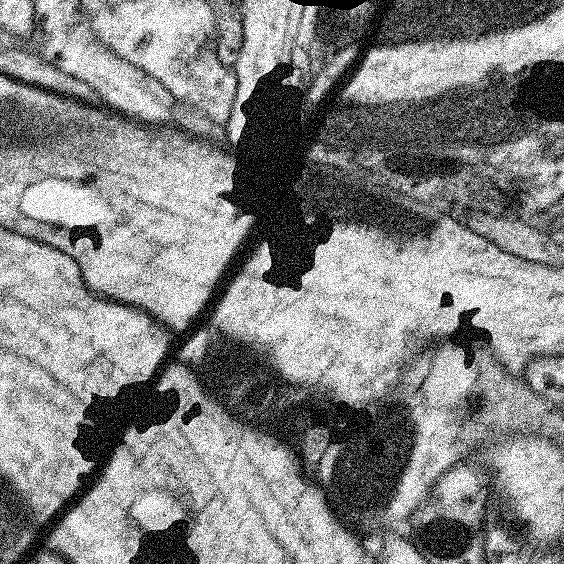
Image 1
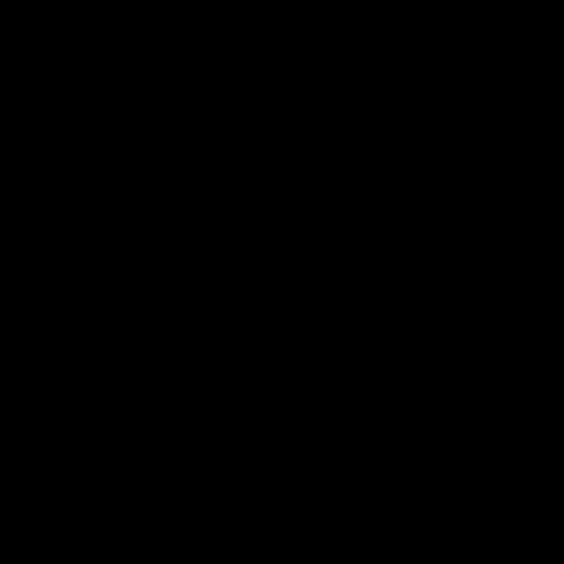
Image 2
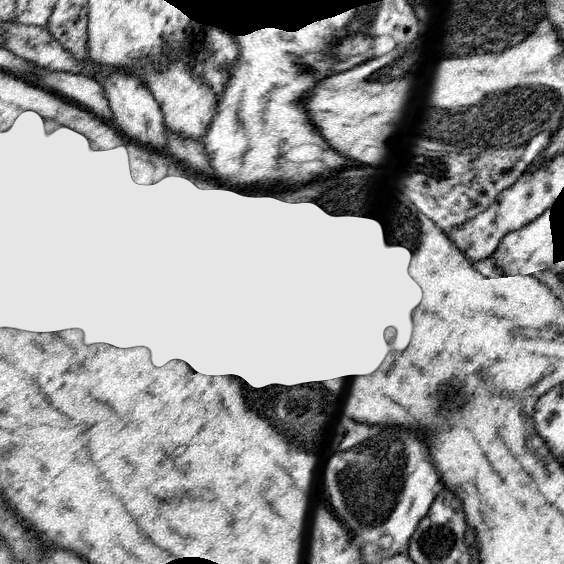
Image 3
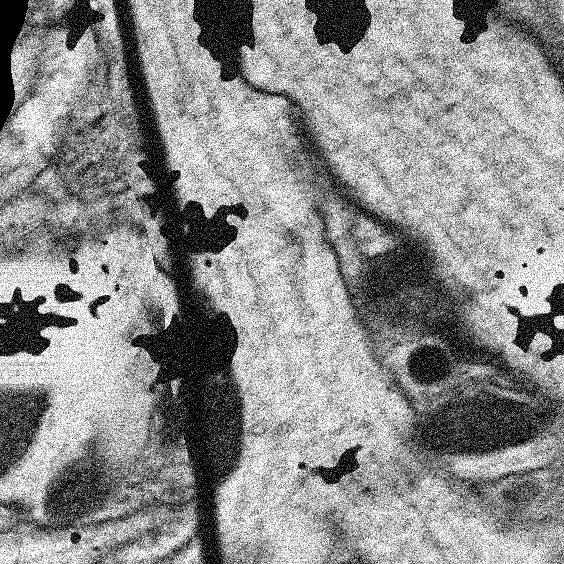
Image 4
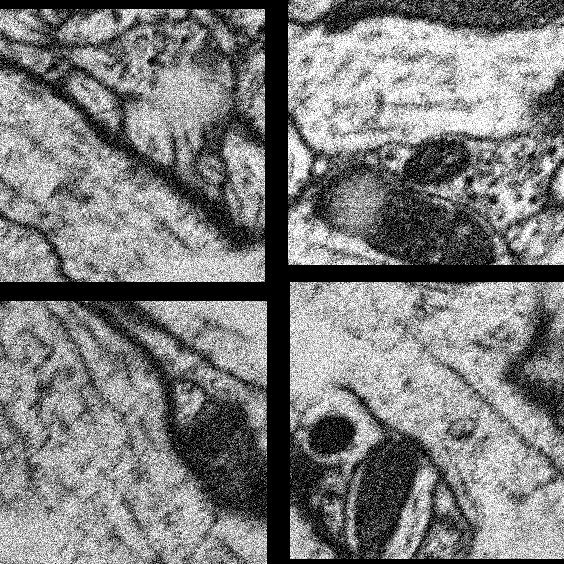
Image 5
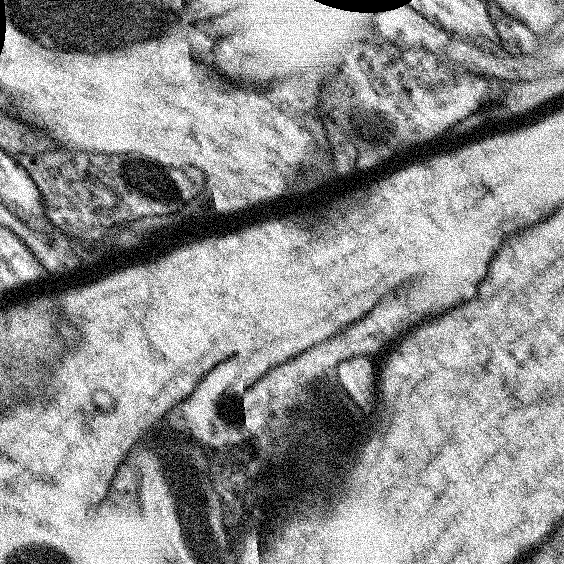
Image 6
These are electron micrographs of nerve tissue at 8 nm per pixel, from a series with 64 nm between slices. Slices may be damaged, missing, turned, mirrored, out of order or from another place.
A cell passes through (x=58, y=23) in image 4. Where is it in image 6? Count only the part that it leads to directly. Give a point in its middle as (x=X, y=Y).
(x=517, y=40)

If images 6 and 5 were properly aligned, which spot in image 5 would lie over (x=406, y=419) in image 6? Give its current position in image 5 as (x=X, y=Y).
(x=138, y=438)

